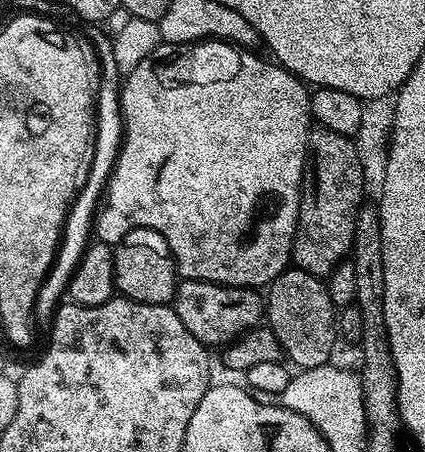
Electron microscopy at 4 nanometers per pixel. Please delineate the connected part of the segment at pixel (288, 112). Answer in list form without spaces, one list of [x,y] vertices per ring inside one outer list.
[[[203,40],[197,44],[191,45],[187,54],[178,54],[175,58],[170,58],[167,62],[154,62],[153,57],[148,57],[139,64],[136,69],[125,75],[124,81],[120,86],[120,109],[122,111],[122,121],[124,123],[124,137],[120,142],[120,149],[117,159],[114,164],[114,172],[110,175],[108,185],[104,190],[104,201],[101,203],[100,209],[96,214],[96,226],[98,222],[98,234],[96,234],[97,241],[109,242],[111,244],[117,244],[121,242],[122,238],[129,232],[129,230],[144,229],[155,230],[160,232],[160,236],[164,236],[164,240],[168,244],[170,254],[174,258],[174,265],[183,279],[191,278],[197,282],[215,282],[221,286],[245,286],[247,288],[260,288],[260,280],[258,276],[244,276],[246,272],[242,272],[242,260],[238,260],[236,256],[236,246],[238,246],[238,240],[240,240],[240,234],[242,230],[246,230],[244,226],[248,226],[248,216],[254,208],[254,202],[256,202],[256,194],[266,194],[266,192],[272,192],[272,190],[292,190],[292,200],[294,200],[294,194],[302,194],[302,173],[306,167],[306,155],[308,153],[308,147],[310,144],[310,127],[312,125],[312,115],[310,112],[310,95],[311,91],[308,89],[307,83],[303,82],[301,78],[297,78],[291,70],[285,70],[284,67],[279,66],[277,61],[271,60],[269,57],[261,58],[258,54],[250,54],[249,49],[239,48],[232,42],[219,42],[217,40]]]

